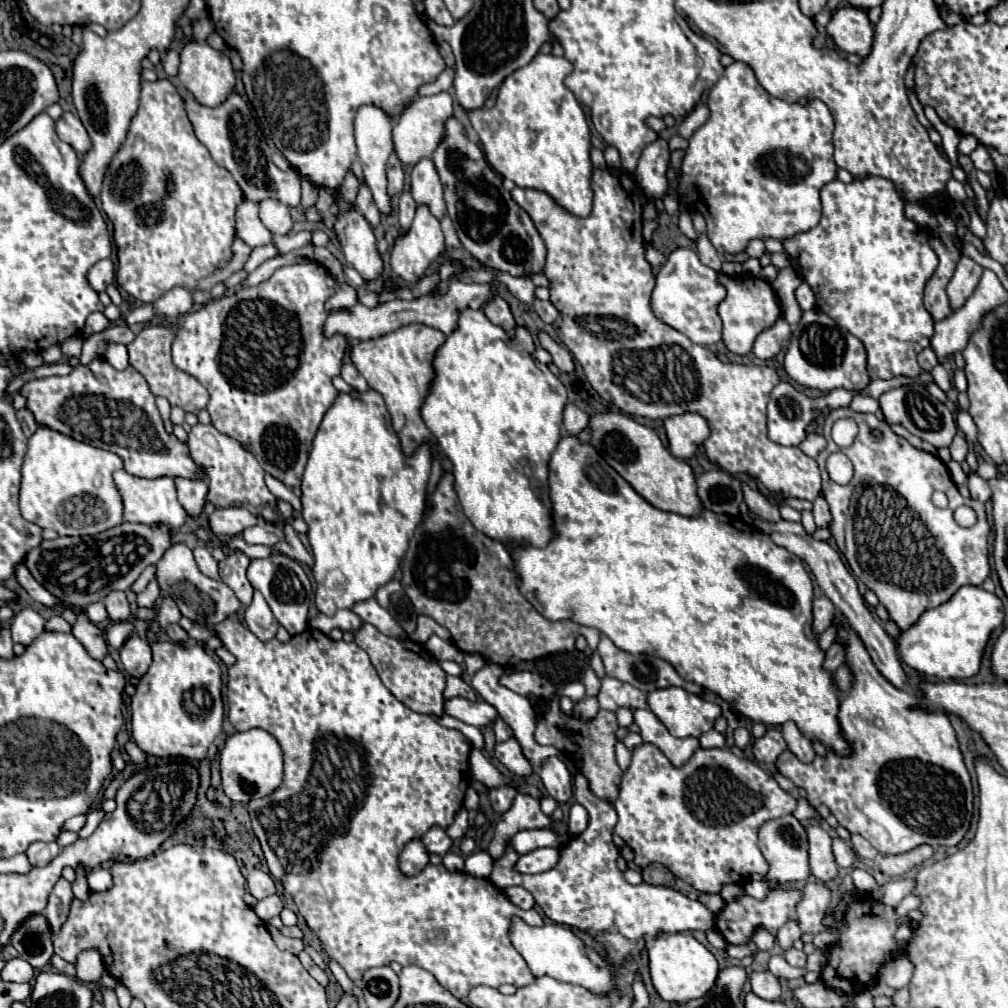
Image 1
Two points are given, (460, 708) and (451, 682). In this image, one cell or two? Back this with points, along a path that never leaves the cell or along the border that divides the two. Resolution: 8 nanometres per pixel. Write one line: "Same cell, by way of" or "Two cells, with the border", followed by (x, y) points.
Two cells, with the border (445, 700), (452, 700), (456, 697), (461, 697), (462, 699), (467, 699), (471, 702), (476, 702), (478, 700)

